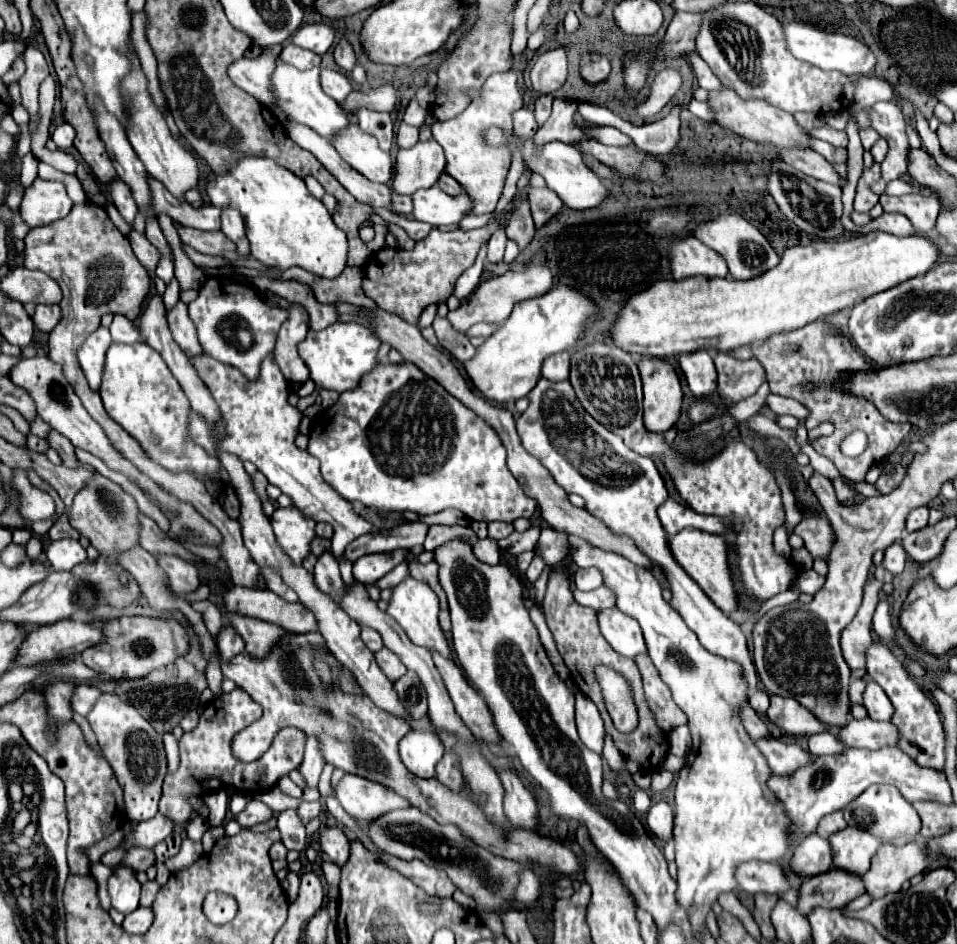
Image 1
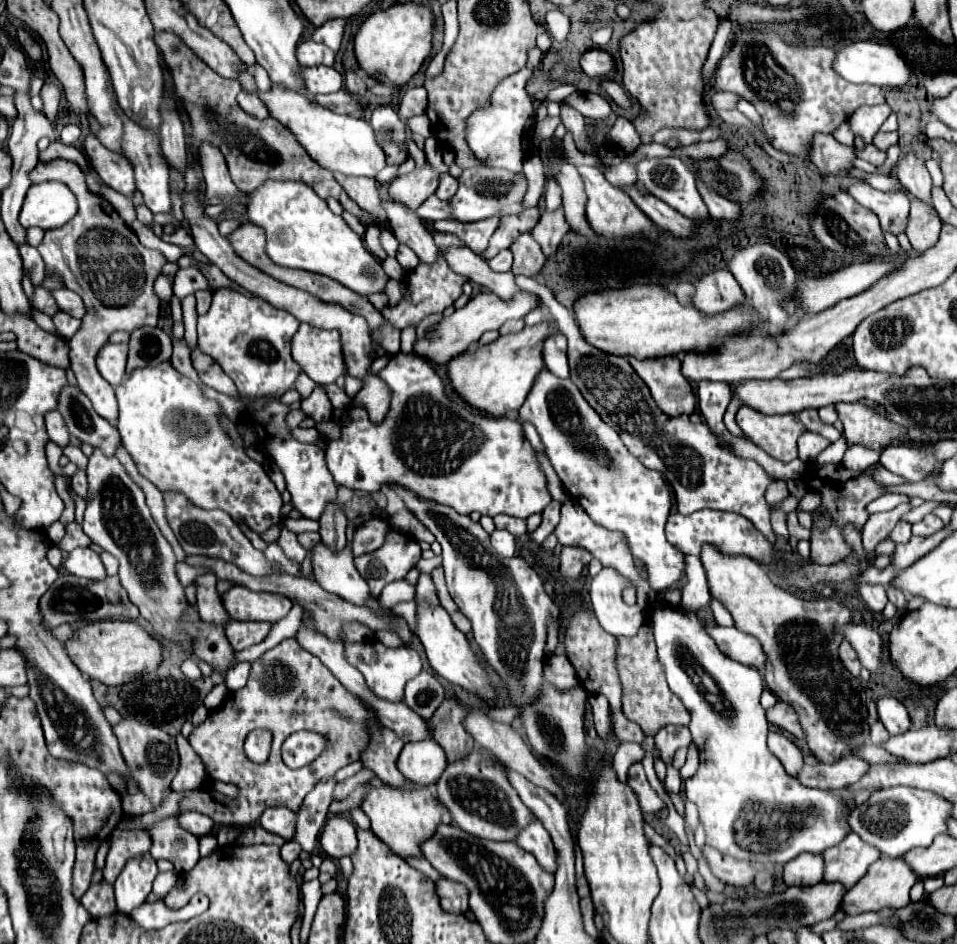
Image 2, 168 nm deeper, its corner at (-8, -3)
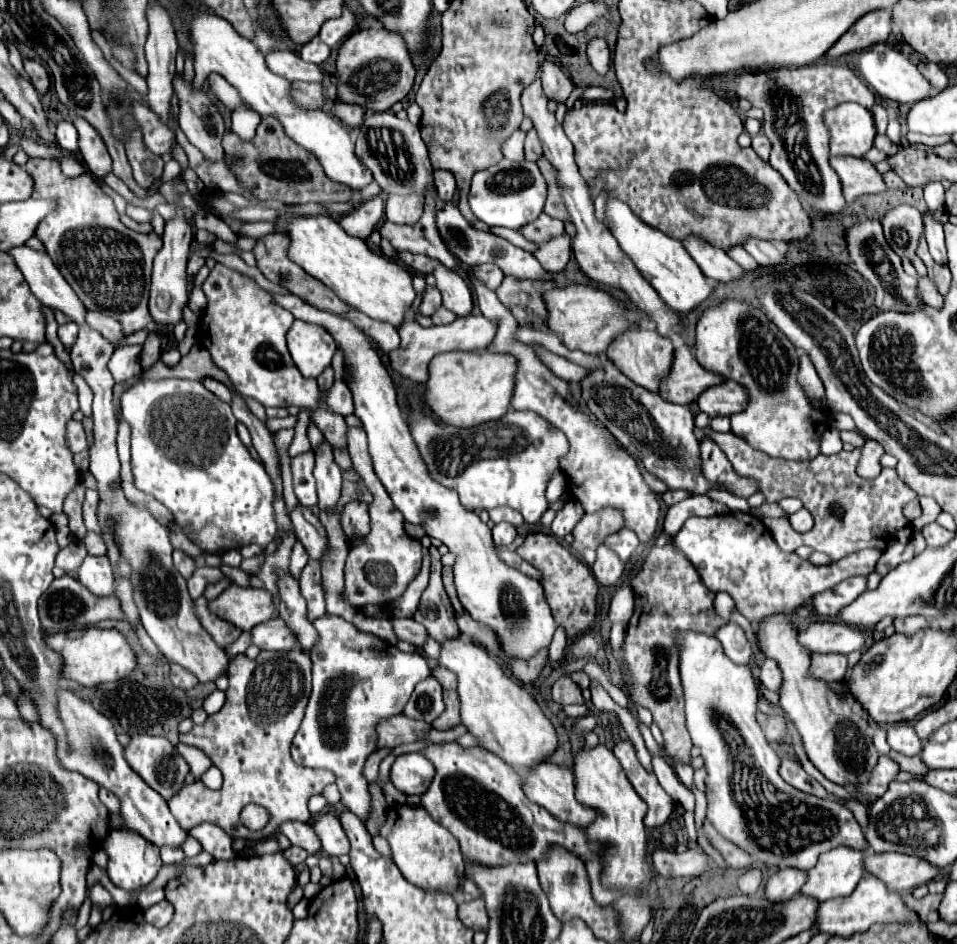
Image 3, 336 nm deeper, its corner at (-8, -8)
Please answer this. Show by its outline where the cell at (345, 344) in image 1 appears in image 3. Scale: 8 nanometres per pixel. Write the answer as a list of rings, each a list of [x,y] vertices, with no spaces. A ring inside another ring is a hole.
[[[295,320],[287,332],[287,346],[291,358],[305,378],[319,378],[331,366],[337,350],[335,340],[321,326]]]

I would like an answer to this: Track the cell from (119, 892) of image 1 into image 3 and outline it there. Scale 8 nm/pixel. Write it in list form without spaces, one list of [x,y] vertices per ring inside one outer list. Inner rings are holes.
[[[127,830],[109,832],[103,848],[105,848],[107,856],[109,856],[107,874],[109,874],[111,882],[115,886],[127,890],[127,892],[143,890],[145,886],[149,886],[151,880],[157,876],[157,872],[163,866],[163,862],[159,858],[159,848],[151,846],[151,842],[147,842],[145,838],[139,838],[139,834],[133,834],[133,832],[127,832]]]

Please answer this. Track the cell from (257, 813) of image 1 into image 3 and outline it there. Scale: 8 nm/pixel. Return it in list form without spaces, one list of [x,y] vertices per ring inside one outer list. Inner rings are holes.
[[[287,820],[287,822],[279,824],[279,832],[285,834],[291,840],[293,846],[301,846],[309,854],[315,854],[315,852],[321,850],[321,842],[319,842],[319,838],[315,836],[315,832],[309,824]]]

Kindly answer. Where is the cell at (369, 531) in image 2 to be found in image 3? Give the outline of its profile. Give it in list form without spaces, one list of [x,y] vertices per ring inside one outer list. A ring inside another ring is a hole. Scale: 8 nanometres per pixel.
[[[351,502],[339,514],[345,536],[353,542],[369,534],[369,510],[365,502]]]

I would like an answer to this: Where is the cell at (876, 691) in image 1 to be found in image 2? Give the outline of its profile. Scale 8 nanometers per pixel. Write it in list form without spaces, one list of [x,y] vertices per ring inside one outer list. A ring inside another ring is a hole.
[[[881,697],[877,701],[877,711],[879,711],[879,719],[885,725],[885,729],[889,731],[889,735],[907,733],[913,727],[905,705],[901,705],[895,697]]]

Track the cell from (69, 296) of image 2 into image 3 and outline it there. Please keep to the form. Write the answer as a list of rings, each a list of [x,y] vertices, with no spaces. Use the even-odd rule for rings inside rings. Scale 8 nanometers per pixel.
[[[87,310],[87,312],[85,312],[85,322],[87,322],[87,326],[91,326],[93,330],[101,332],[109,342],[115,342],[115,340],[121,340],[121,338],[123,338],[119,322],[117,322],[115,318],[111,318],[111,316],[105,316],[105,314]]]

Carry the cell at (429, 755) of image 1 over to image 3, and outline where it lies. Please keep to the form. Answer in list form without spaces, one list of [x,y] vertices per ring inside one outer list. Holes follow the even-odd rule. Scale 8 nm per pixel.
[[[409,752],[397,756],[389,776],[403,794],[425,794],[435,776],[435,766],[423,754]]]

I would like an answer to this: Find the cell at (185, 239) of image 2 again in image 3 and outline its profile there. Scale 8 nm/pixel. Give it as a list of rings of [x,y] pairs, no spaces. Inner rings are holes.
[[[126,214],[121,215],[121,221],[127,228],[132,229],[140,233],[150,233],[153,231],[153,228],[150,223],[138,223],[133,219],[129,218]]]

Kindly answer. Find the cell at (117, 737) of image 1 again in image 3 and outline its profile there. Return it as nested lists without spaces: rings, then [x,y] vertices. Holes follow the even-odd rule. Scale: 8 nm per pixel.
[[[135,734],[131,736],[129,744],[123,750],[125,760],[129,762],[129,766],[145,780],[145,784],[149,784],[155,792],[159,792],[165,800],[169,800],[175,790],[183,784],[185,776],[189,774],[189,766],[187,762],[181,758],[181,754],[177,752],[177,748],[173,746],[171,750],[171,742],[163,736],[147,736],[147,734]]]

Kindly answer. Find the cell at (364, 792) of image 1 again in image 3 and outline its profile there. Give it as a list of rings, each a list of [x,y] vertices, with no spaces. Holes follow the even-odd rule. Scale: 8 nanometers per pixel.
[[[403,804],[389,808],[379,834],[389,842],[393,860],[409,882],[433,892],[451,892],[457,888],[459,878],[463,878],[463,854],[459,842],[443,824],[431,820],[423,806],[415,808]]]

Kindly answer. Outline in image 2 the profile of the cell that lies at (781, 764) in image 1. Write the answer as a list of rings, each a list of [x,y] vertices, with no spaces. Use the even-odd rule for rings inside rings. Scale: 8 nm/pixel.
[[[851,755],[843,757],[835,765],[823,765],[823,763],[819,763],[817,767],[805,765],[803,773],[799,775],[799,781],[807,787],[837,791],[857,783],[869,771],[869,767],[871,765],[865,759]]]

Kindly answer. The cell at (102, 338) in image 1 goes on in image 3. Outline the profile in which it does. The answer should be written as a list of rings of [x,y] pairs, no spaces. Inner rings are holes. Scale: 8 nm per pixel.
[[[123,346],[113,352],[107,368],[115,382],[125,382],[139,372],[139,352],[141,346]]]

